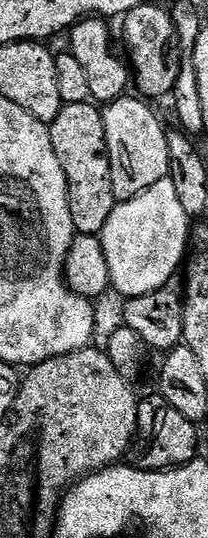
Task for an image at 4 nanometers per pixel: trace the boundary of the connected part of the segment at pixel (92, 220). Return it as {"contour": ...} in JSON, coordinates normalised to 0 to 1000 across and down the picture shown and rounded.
{"contour":[[[452,190],[303,193],[288,212],[269,212],[269,219],[231,236],[250,279],[269,279],[269,294],[288,294],[288,309],[327,338],[356,429],[380,439],[471,439],[558,381],[519,264],[500,257],[490,201]]]}

